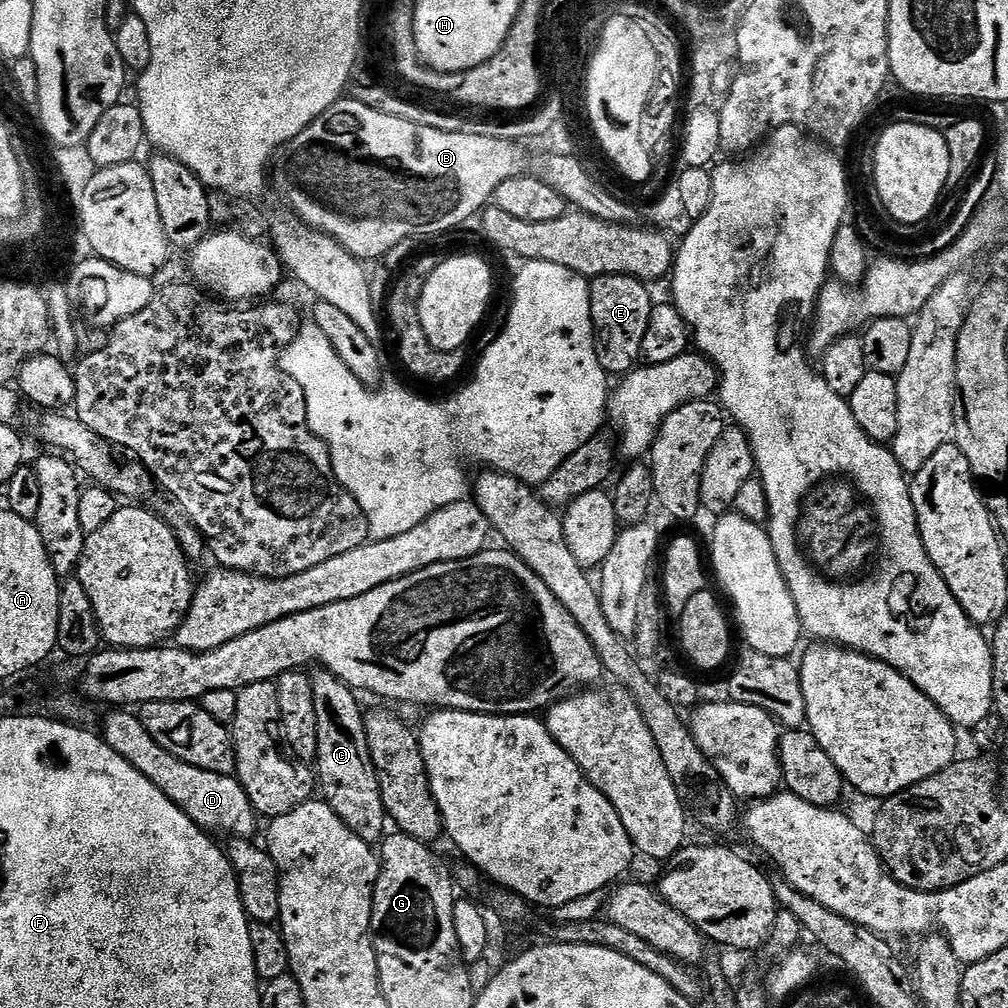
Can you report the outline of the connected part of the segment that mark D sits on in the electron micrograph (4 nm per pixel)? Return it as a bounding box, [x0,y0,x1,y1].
[100,708,258,838]

